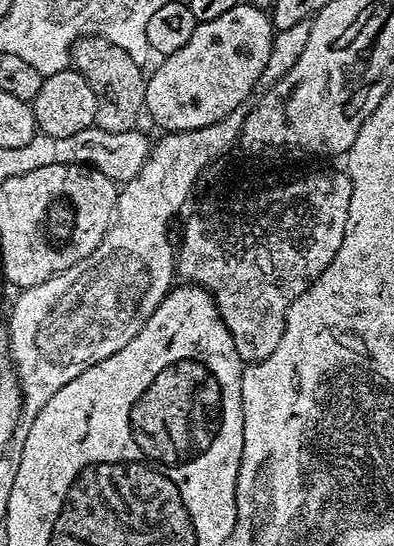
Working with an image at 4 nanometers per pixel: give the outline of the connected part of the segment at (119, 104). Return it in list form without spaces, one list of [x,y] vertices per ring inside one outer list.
[[[97,37],[80,39],[72,52],[72,67],[84,77],[84,81],[88,81],[88,85],[92,85],[92,93],[96,93],[98,108],[94,126],[108,133],[133,131],[139,126],[138,118],[143,118],[146,106],[147,76],[144,68],[136,65],[120,45],[112,45]]]

